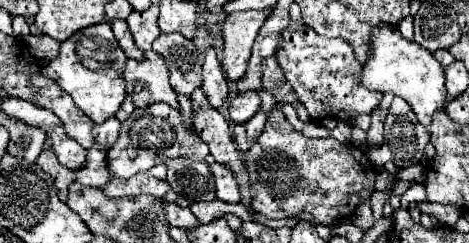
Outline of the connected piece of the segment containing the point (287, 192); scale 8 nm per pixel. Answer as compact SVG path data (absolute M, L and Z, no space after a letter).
M274 106L268 114L266 128L262 136L252 144L252 148L244 154L244 164L250 174L250 192L252 192L252 206L258 214L266 218L290 218L300 212L312 214L316 224L330 226L332 222L340 218L348 218L354 214L354 210L370 200L370 194L374 192L376 182L376 168L368 160L368 156L358 150L354 144L342 144L334 138L306 138L304 134L296 132L292 124L282 114L282 108Z

